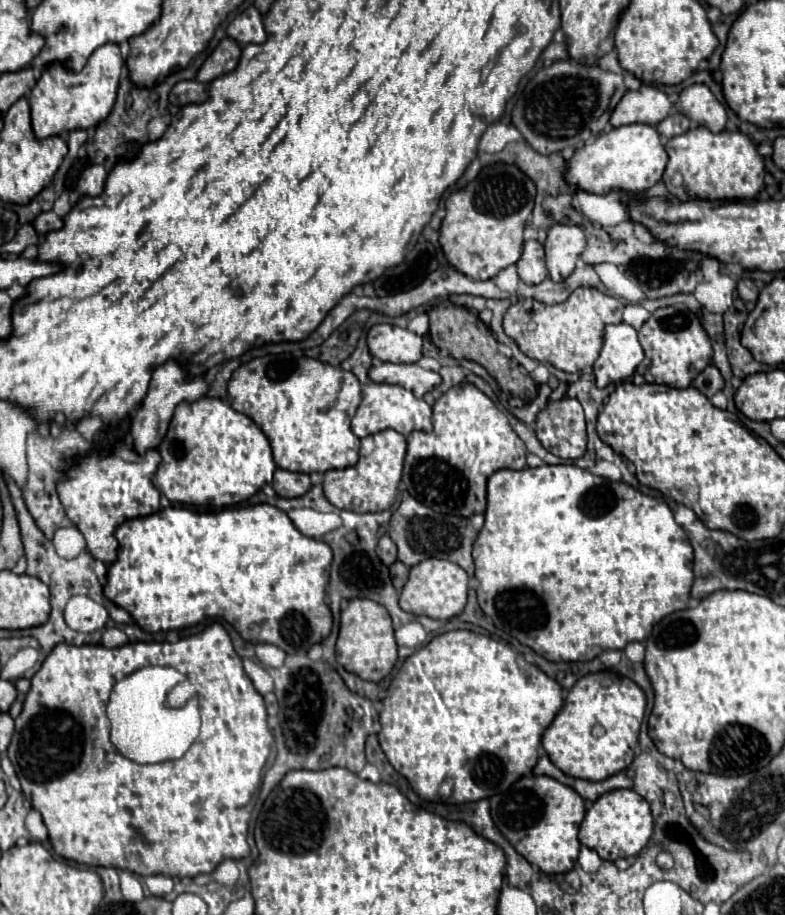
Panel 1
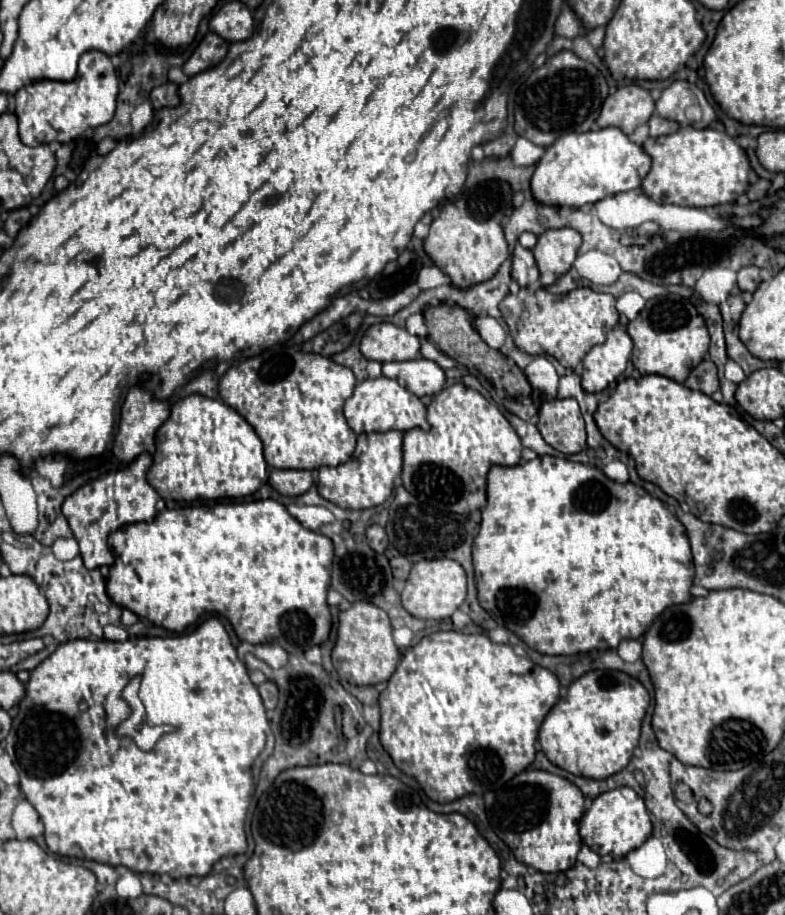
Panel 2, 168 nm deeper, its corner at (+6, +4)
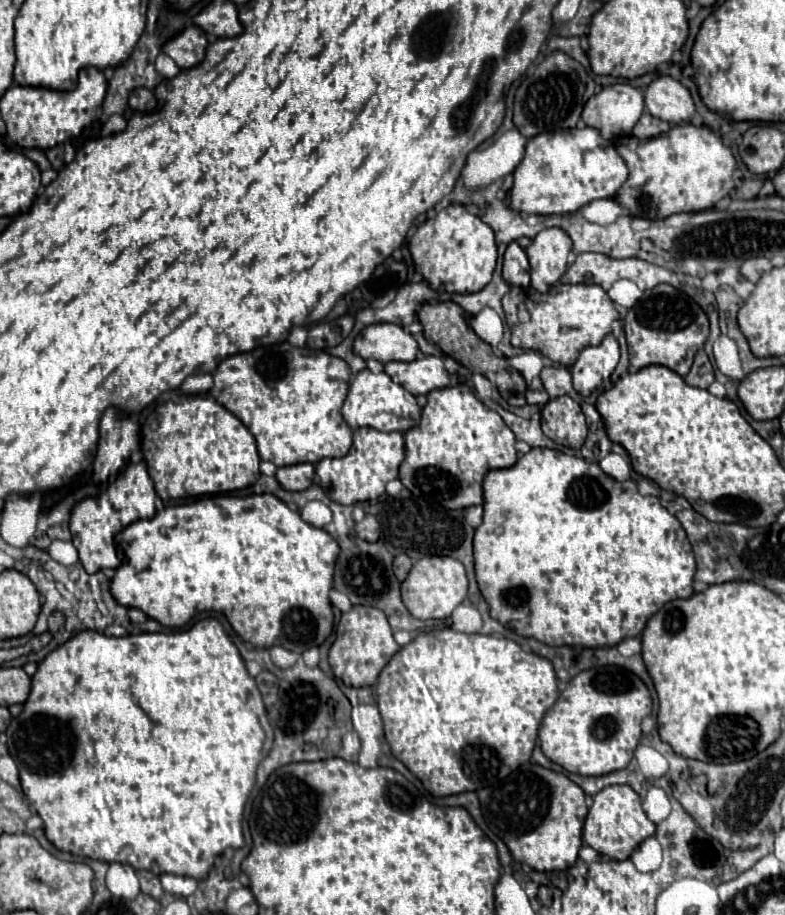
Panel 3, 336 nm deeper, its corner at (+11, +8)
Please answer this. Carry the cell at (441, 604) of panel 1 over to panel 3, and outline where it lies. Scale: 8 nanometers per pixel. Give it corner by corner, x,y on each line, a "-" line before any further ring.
425,556
413,564
413,570
401,584
401,596
407,610
419,620
443,620
453,614
453,610
467,596
467,576
461,562
451,556

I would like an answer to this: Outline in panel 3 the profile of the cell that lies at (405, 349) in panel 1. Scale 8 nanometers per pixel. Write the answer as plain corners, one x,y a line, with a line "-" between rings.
373,324
373,326
367,326
355,338
353,352
357,356
361,356
363,360
373,358
373,360
377,360
381,364
387,364
387,362
393,362
393,360
397,360
397,362
411,362
411,360
417,358
419,348
417,348
415,338
411,334
407,334
401,326
397,326
397,324

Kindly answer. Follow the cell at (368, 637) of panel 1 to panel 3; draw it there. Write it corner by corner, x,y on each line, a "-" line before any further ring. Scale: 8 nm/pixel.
353,606
353,610
345,612
339,620
335,642
329,650
329,664
333,668
335,678
341,678
345,686
375,686
379,672
399,650
399,644
393,638
387,616
371,606

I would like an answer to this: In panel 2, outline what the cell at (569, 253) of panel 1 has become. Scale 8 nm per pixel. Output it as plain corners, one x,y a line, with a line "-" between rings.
548,228
544,234
538,236
532,252
540,270
542,286
550,286
556,278
570,270
580,242
582,238
574,228

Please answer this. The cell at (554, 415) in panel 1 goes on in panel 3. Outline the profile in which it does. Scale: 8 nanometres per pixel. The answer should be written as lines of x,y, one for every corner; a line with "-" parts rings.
569,396
553,398
543,406
541,428
553,442
569,448
581,448
587,438
585,414

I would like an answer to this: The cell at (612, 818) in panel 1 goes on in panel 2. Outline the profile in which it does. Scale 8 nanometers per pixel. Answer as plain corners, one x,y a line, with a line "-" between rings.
618,786
614,790
602,792
592,800
592,806
584,812
580,820
580,836
582,842
588,844
598,856
624,858
628,852
642,846
652,834
652,822
644,800
628,786

